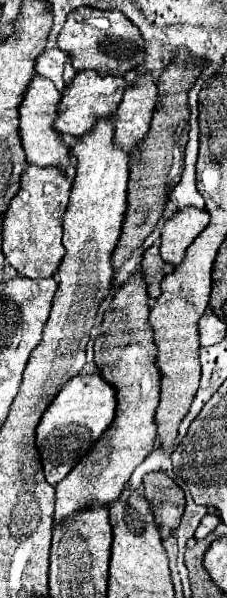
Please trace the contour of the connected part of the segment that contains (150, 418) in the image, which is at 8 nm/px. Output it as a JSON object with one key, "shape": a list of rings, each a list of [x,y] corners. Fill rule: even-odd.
{"shape":[[[131,273],[129,281],[113,295],[109,311],[103,315],[101,335],[95,341],[95,365],[99,375],[115,387],[117,409],[113,423],[105,429],[93,449],[71,469],[71,473],[55,485],[55,523],[73,511],[91,507],[93,503],[109,505],[119,499],[133,469],[155,449],[155,409],[159,405],[161,373],[155,363],[157,347],[149,325],[149,295],[143,273]]]}

